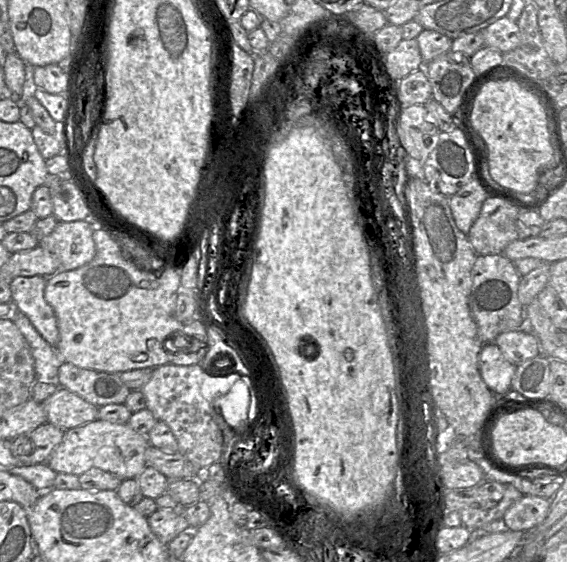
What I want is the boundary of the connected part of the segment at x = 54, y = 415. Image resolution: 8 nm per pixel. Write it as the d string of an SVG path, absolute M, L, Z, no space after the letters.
M60 387L42 403L50 423L62 430L69 430L98 419L96 407L68 389Z

